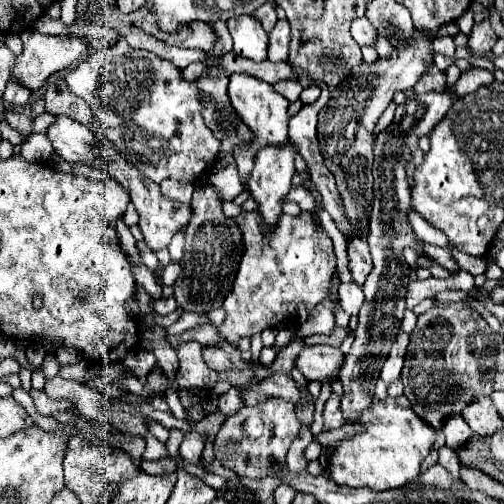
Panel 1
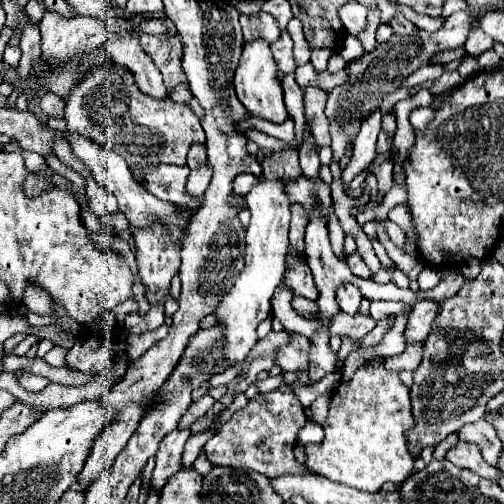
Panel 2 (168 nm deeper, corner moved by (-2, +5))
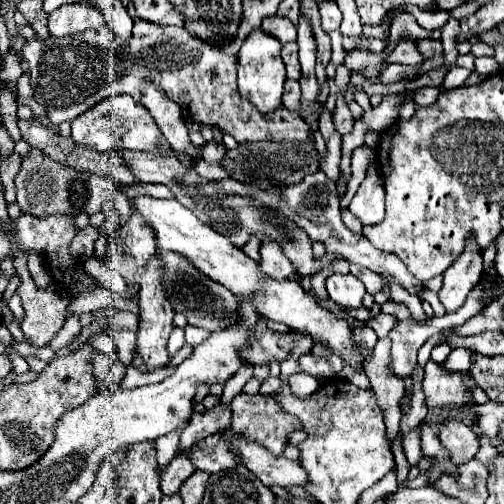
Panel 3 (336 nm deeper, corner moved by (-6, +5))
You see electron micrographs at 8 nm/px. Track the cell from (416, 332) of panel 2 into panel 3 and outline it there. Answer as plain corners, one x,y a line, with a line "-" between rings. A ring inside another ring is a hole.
468,239
462,255
444,271
444,285
438,291
438,297
448,313
456,311
464,303
466,295
480,283
482,275
482,249
474,239

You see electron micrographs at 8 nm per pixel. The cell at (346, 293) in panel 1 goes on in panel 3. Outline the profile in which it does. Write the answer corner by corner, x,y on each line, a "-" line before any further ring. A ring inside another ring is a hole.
332,273
326,279
326,289
334,303
346,305
346,307
362,307
362,297
366,289
364,285
360,285
360,281
356,281
356,277
352,277
352,273
348,275

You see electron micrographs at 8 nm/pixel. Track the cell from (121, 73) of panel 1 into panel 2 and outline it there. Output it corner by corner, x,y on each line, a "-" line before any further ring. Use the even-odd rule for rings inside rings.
106,57
108,65
92,69
86,77
74,83
66,103
68,131
80,129
88,133
92,141
116,149
132,167
142,165
186,165
188,151
194,143
204,143
204,129
190,103
178,103
172,97
152,97
138,89
134,73

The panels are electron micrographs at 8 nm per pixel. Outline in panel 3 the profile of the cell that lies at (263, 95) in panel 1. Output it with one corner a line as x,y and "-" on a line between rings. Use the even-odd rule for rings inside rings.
252,29
252,33
246,37
246,41
240,47
238,53
238,89
240,95
246,97
248,101
252,101
262,113
270,113
272,109
280,107
282,101
282,91
284,91
284,81
286,81
286,73
284,73
284,63
280,57
280,41
276,41
276,37
272,37
270,33
266,33
264,29

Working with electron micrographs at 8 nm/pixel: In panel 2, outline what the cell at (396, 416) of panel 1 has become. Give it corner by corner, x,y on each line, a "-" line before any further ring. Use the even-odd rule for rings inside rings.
382,361
360,367
346,385
334,389
330,413
322,425
326,437
318,445
306,445
308,469
368,493
380,491
384,483
400,485
414,469
414,457
406,439
406,431
414,425
410,391
398,375
386,373

